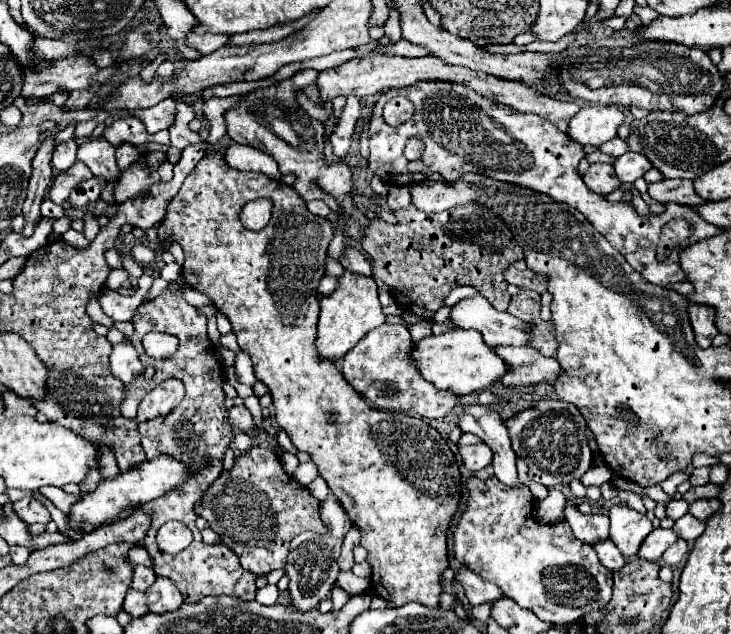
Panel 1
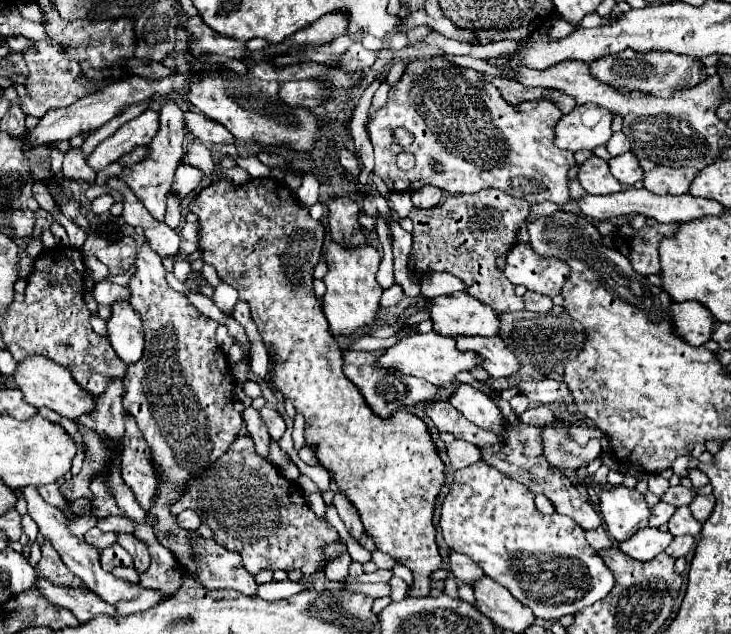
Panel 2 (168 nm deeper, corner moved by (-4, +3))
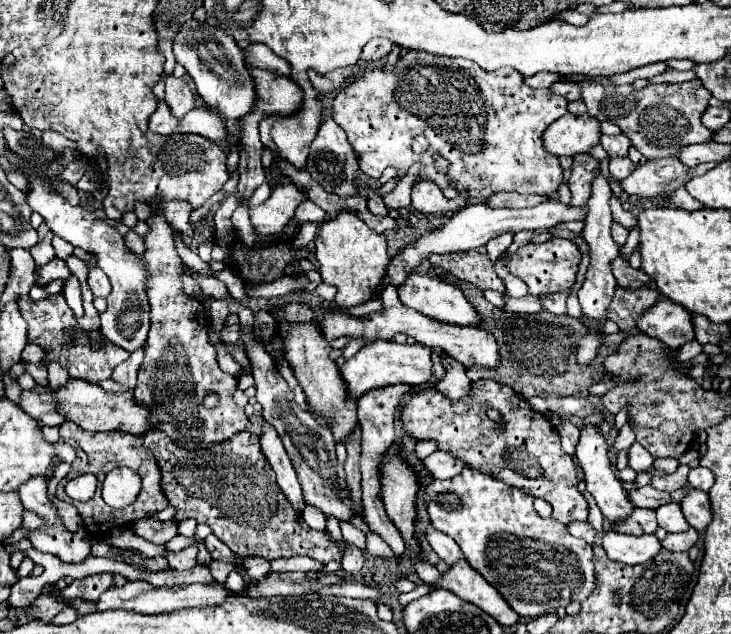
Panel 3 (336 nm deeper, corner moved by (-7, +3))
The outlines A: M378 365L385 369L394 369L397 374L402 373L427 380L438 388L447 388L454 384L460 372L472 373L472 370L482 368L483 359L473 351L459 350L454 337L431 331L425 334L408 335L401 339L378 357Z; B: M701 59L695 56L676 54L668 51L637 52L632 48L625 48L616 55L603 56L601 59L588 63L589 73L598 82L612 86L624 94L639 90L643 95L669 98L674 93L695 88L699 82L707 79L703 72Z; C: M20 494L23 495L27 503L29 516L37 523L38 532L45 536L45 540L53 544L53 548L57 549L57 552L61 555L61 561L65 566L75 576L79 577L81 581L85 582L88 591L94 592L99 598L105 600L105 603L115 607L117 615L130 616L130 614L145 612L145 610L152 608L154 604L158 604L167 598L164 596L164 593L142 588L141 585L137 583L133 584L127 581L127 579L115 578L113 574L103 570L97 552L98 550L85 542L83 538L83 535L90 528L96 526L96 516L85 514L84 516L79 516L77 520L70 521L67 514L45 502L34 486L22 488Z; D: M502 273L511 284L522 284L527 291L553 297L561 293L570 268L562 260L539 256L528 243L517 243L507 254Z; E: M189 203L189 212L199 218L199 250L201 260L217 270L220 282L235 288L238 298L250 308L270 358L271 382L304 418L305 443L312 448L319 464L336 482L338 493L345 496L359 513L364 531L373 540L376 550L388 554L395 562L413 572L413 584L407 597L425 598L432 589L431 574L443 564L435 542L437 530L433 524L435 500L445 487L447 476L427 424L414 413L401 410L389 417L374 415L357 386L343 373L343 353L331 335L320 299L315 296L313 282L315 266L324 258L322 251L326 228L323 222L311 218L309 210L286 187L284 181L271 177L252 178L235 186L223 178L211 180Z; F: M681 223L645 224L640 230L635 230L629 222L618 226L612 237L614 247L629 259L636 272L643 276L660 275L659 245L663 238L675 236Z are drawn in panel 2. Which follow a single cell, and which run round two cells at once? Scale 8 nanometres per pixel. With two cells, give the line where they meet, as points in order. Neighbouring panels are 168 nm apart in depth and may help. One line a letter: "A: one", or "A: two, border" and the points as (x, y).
A: one
B: one
C: one
D: one
E: one
F: one

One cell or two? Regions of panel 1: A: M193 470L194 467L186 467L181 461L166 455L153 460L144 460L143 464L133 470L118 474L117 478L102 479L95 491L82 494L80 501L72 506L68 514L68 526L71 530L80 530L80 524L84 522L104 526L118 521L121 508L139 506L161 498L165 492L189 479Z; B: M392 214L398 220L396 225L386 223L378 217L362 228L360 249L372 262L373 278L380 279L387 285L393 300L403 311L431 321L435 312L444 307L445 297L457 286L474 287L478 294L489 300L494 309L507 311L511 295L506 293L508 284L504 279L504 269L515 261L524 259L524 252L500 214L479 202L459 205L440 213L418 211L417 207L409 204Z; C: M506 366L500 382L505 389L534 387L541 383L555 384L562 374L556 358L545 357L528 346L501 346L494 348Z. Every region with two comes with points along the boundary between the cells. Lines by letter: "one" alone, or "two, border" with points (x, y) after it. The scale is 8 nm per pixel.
A: one
B: one
C: one

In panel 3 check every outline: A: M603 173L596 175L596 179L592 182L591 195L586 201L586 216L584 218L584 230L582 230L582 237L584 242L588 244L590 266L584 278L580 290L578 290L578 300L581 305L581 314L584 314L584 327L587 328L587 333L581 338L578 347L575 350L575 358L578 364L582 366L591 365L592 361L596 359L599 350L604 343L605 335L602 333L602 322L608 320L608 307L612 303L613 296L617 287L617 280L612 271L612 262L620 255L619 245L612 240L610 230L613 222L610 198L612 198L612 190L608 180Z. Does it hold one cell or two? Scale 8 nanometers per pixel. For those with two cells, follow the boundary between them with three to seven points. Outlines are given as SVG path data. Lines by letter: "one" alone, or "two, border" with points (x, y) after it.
A: one

